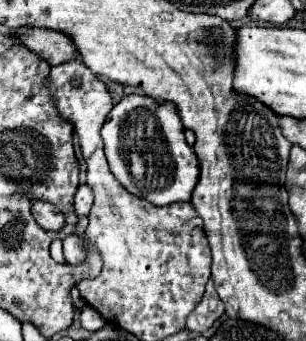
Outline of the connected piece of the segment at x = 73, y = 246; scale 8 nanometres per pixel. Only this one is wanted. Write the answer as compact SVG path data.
M80 237L64 239L64 257L66 257L66 263L80 263L80 261L84 261L84 257L86 257L84 241Z

